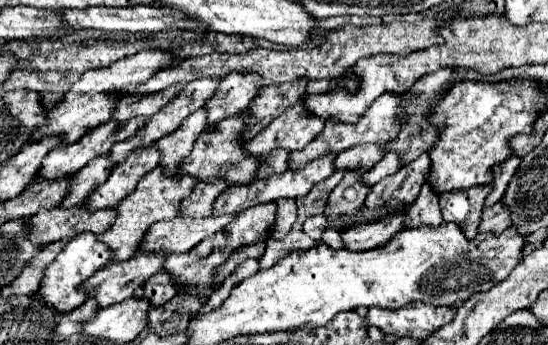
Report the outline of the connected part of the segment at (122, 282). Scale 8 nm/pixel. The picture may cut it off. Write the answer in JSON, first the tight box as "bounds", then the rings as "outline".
{"bounds":[82,255,164,309],"outline":[[[138,255],[128,261],[110,263],[84,281],[82,291],[94,297],[102,309],[130,297],[140,297],[142,283],[152,277],[152,273],[158,273],[162,263],[164,257],[160,255]]]}

